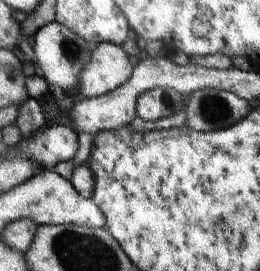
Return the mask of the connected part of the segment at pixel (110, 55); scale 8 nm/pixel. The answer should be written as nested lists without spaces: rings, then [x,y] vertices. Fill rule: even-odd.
[[[94,45],[90,60],[78,75],[77,89],[89,99],[112,92],[127,83],[134,66],[134,59],[125,54],[122,46]]]

